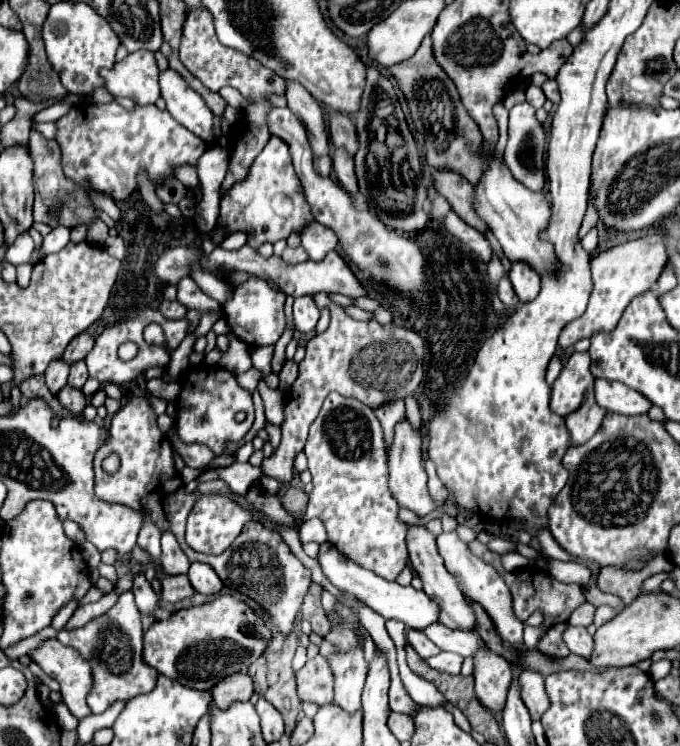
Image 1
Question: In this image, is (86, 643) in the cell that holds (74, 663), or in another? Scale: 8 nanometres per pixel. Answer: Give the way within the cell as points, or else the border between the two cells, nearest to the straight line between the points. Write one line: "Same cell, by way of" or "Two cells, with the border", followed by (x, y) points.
Two cells, with the border (57, 639), (62, 644), (78, 650), (87, 661), (90, 661), (91, 669), (93, 670), (93, 687), (91, 687), (87, 701)

